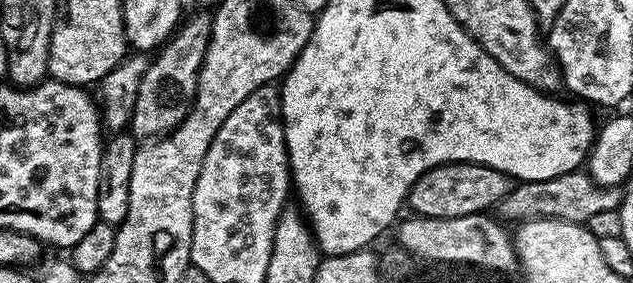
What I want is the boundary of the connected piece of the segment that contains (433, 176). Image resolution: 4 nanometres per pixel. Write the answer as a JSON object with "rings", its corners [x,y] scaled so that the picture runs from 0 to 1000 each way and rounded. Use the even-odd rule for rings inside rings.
{"rings":[[[736,569],[695,583],[676,597],[646,668],[643,724],[657,763],[687,774],[719,774],[777,742],[785,714],[804,686],[807,629],[782,590],[746,583]]]}

